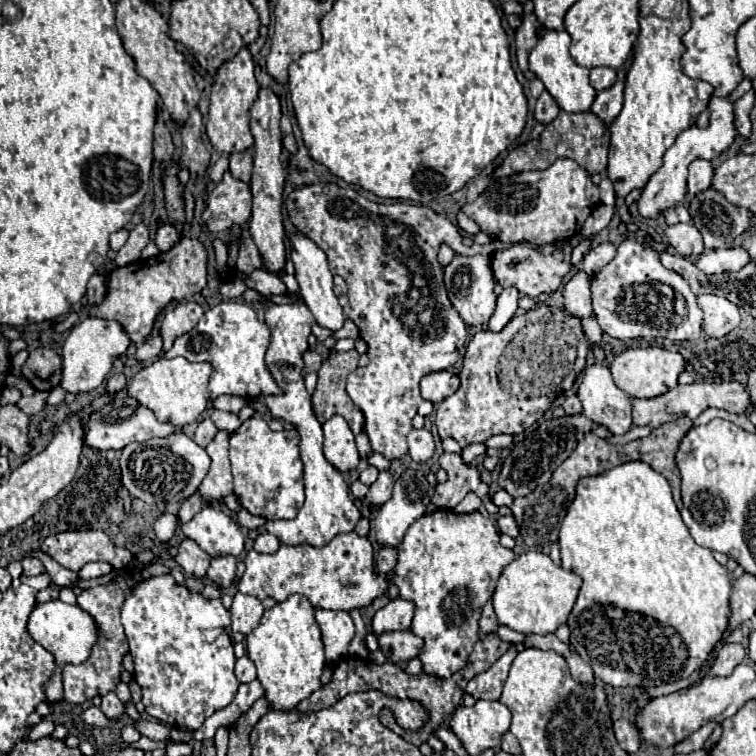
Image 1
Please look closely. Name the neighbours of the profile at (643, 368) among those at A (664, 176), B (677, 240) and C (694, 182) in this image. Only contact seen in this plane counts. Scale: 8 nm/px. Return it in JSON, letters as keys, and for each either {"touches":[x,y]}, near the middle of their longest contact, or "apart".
{"A":"apart","B":"apart","C":"apart"}

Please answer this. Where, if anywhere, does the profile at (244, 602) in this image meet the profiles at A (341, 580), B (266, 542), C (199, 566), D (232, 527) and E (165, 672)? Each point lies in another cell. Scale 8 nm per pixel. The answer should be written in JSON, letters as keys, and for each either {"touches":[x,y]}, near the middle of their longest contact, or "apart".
{"A":{"touches":[249,594]},"B":"apart","C":"apart","D":"apart","E":{"touches":[230,618]}}

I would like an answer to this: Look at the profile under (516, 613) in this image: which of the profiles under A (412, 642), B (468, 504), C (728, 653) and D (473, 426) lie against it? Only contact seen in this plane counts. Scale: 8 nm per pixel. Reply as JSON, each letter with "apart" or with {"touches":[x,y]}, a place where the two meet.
{"A":"apart","B":"apart","C":"apart","D":"apart"}

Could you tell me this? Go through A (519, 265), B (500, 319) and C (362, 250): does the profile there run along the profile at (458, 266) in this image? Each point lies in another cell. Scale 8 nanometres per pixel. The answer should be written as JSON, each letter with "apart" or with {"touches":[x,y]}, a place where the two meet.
{"A":{"touches":[491,269]},"B":{"touches":[493,312]},"C":{"touches":[453,306]}}

